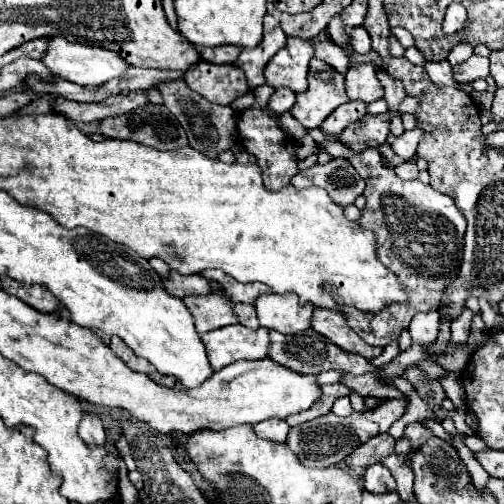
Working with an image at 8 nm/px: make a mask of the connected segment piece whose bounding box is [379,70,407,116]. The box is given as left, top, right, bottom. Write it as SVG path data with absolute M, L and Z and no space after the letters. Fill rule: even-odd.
M379 70L379 78L381 78L383 86L385 86L385 100L387 100L389 108L401 116L401 114L403 114L403 112L401 112L401 102L403 102L405 96L407 96L407 94L405 94L405 88L403 88L403 82L391 78L391 76L389 76L387 72L383 72L383 70Z

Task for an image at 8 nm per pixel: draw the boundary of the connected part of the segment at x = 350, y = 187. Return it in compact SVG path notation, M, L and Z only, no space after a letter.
M333 158L327 164L313 164L311 168L297 172L297 176L293 176L291 184L295 188L321 186L341 206L355 202L355 198L347 198L347 192L357 196L357 194L363 194L363 190L365 190L363 178L353 168L347 170L345 158Z

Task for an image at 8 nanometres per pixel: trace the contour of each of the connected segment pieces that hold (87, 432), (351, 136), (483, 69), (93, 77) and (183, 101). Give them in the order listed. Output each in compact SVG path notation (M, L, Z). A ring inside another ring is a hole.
M83 412L83 420L79 424L79 436L81 440L91 446L91 448L105 448L107 444L107 436L105 436L105 428L103 428L103 422L91 414L91 412Z
M383 112L377 116L367 114L361 120L357 120L355 124L349 124L341 132L341 142L355 150L377 148L389 136L389 120L391 120L389 112Z
M471 56L459 66L453 66L453 76L457 82L473 82L477 78L487 78L490 74L490 61L481 56Z
M63 36L51 38L49 50L47 50L47 56L43 58L43 62L47 64L47 68L51 68L51 72L55 72L55 76L59 76L63 80L71 80L75 84L83 84L83 86L97 86L97 84L105 82L101 78L119 78L121 74L125 74L131 68L113 50L95 48L95 46L87 46L87 44L67 42L67 40L63 40Z
M171 80L171 82L161 82L159 86L159 92L163 94L163 104L171 110L171 114L177 116L179 124L183 124L185 132L187 132L187 138L189 138L189 144L215 158L221 150L229 150L231 144L237 140L237 128L235 128L235 112L231 106L219 106L219 104L213 104L209 100L205 100L203 96L199 96L197 92L193 92L185 80Z

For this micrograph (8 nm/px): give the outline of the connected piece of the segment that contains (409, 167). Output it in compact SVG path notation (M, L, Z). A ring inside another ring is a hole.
M403 162L403 164L395 166L395 174L403 180L415 180L419 176L419 170L417 170L415 162Z

